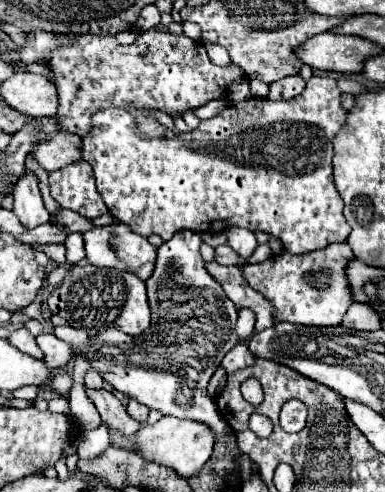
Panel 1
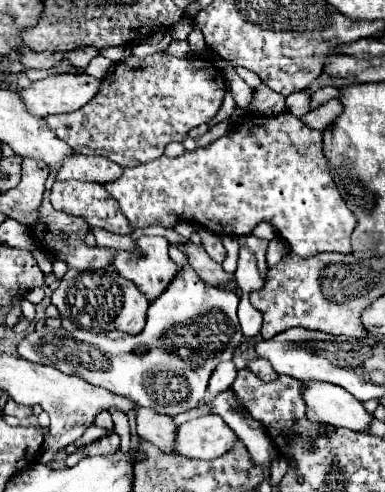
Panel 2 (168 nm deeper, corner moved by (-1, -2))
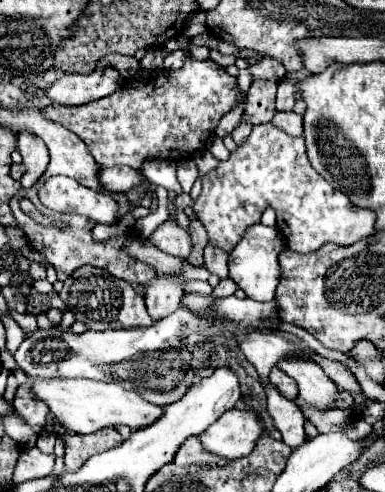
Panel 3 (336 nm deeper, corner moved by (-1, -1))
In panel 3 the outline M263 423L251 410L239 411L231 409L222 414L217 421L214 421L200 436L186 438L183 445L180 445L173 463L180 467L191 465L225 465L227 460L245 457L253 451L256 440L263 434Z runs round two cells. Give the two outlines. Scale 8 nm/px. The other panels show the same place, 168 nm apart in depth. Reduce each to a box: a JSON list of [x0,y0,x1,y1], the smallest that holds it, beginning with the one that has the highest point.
[[198,408,264,460],[173,436,227,467]]

